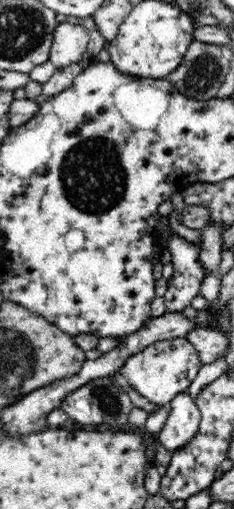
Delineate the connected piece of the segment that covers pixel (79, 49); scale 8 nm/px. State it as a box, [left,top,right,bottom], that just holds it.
[49,20,89,69]

